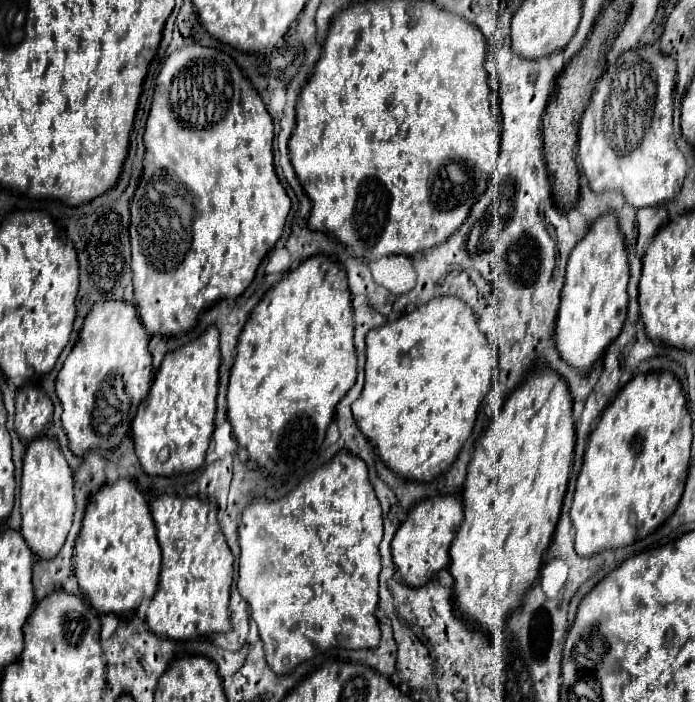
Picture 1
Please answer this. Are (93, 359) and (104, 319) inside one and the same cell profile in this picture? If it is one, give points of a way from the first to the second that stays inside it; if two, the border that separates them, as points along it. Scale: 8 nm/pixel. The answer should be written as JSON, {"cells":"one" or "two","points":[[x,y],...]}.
{"cells":"one","points":[[98,339]]}

